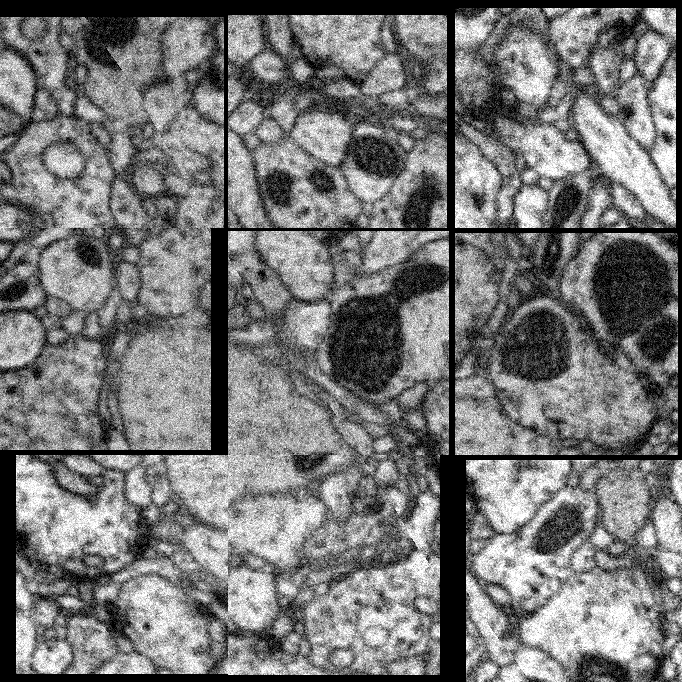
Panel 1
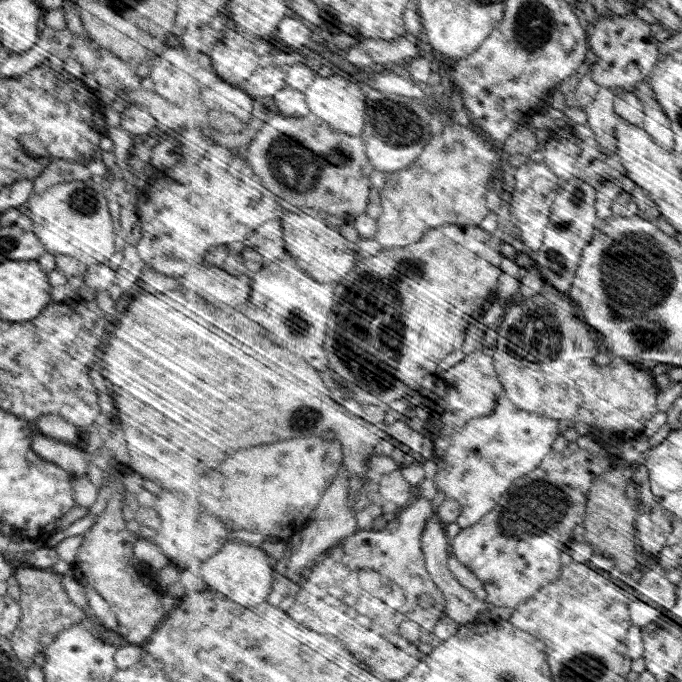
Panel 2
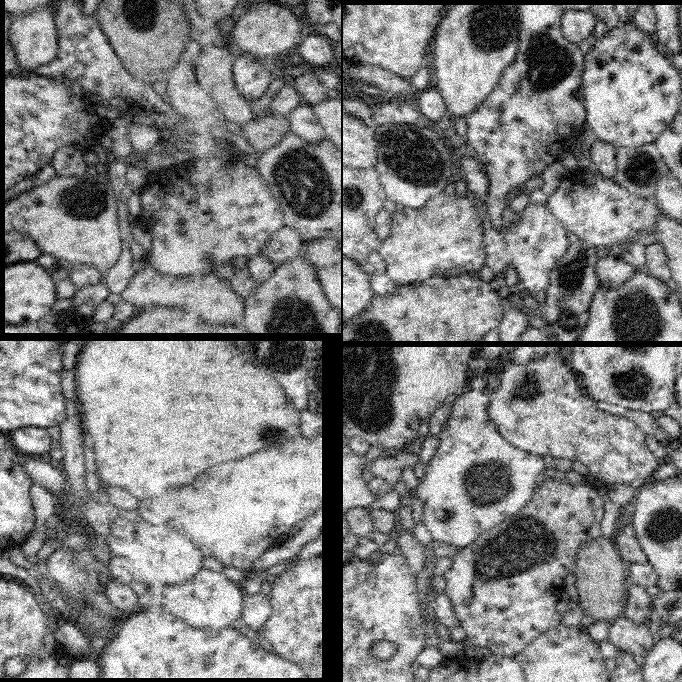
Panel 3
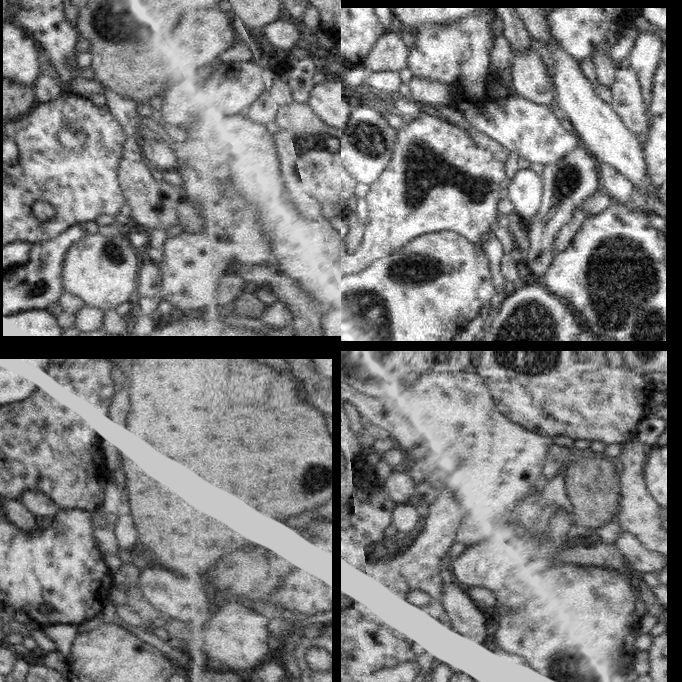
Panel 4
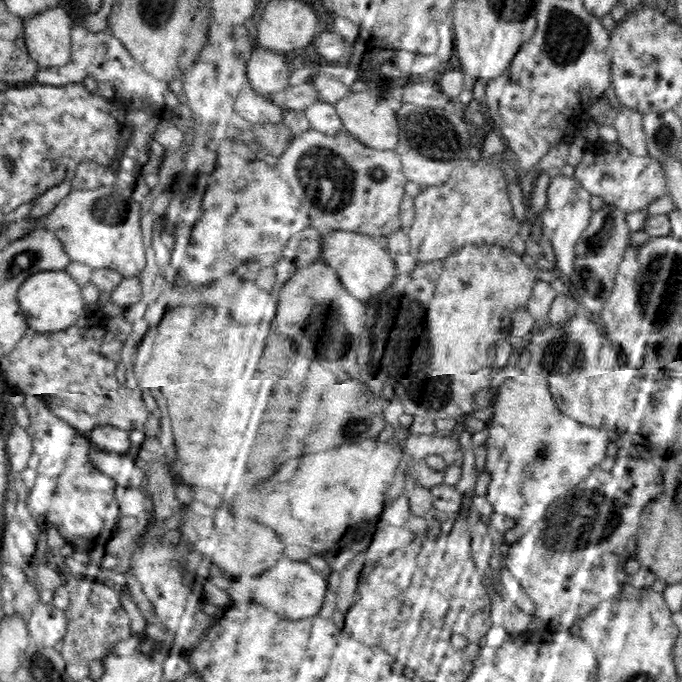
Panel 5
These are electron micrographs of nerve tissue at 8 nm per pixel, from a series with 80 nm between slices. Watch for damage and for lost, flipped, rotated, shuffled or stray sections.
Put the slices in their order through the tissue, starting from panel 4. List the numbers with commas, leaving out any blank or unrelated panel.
4, 1, 2, 5, 3

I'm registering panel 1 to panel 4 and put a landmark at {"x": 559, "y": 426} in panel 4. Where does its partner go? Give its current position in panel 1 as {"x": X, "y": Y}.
{"x": 571, "y": 429}

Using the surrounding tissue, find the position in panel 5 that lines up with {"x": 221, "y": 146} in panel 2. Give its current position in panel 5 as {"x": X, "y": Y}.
{"x": 253, "y": 158}

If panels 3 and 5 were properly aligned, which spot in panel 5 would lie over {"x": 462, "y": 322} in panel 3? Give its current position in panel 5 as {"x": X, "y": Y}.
{"x": 492, "y": 299}

